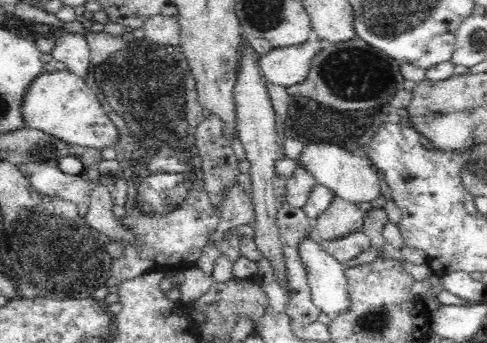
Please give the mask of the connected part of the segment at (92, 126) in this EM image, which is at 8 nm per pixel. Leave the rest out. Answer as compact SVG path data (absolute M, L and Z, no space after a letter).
M59 70L56 72L43 72L36 77L36 80L29 85L28 92L25 93L24 101L21 105L21 113L25 117L26 127L38 129L55 139L62 140L64 144L78 145L80 148L102 150L118 143L118 129L108 118L100 100L95 96L92 88L85 82L84 78L68 71Z

